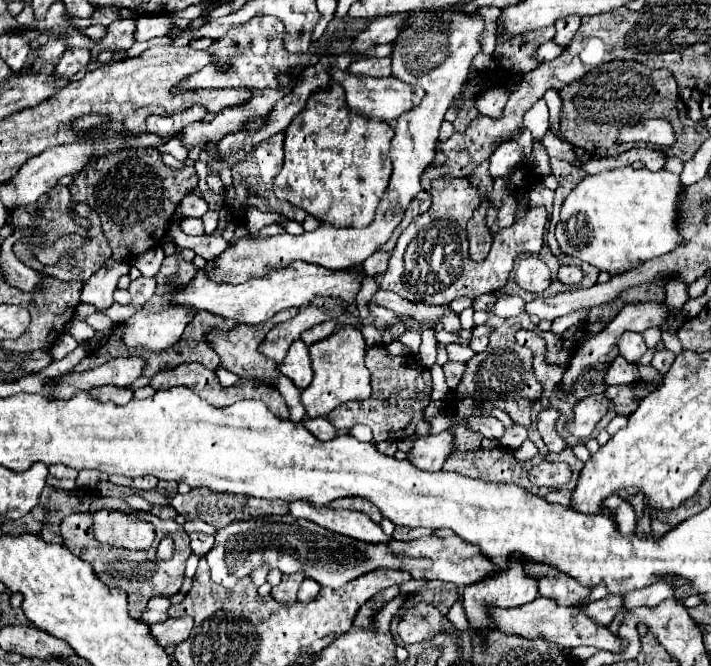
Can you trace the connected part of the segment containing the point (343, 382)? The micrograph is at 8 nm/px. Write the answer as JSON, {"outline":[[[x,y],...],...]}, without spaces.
{"outline":[[[346,326],[334,332],[330,338],[310,346],[310,362],[314,378],[310,386],[302,390],[302,404],[306,408],[308,418],[324,416],[348,400],[366,400],[370,396],[370,372],[364,366],[364,356],[366,356],[366,342],[360,330],[352,326]]]}

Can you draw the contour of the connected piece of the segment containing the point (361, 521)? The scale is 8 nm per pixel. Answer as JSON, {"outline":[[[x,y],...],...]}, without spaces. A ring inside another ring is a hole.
{"outline":[[[290,504],[290,514],[294,518],[308,518],[312,522],[318,522],[326,530],[334,534],[348,536],[352,540],[360,542],[386,542],[390,536],[382,532],[378,524],[368,520],[368,516],[352,510],[328,510],[328,508],[312,508],[312,504]]]}

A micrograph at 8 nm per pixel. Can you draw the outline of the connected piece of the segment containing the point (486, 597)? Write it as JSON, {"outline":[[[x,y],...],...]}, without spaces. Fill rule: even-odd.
{"outline":[[[512,560],[508,570],[498,572],[496,576],[492,576],[492,580],[482,580],[480,584],[468,586],[462,592],[462,606],[464,606],[464,614],[468,618],[470,628],[474,628],[476,632],[482,632],[484,629],[494,629],[492,618],[488,613],[489,608],[516,608],[522,606],[526,602],[532,602],[538,596],[538,586],[534,578],[528,578],[522,572],[522,566],[518,560]]]}

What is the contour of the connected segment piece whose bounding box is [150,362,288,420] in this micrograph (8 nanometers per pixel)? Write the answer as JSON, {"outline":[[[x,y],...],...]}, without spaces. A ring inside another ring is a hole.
{"outline":[[[196,362],[176,366],[172,372],[158,372],[158,374],[152,378],[150,386],[154,386],[156,390],[172,388],[172,386],[186,386],[186,388],[194,390],[200,398],[208,400],[208,404],[212,404],[212,406],[228,406],[228,404],[234,404],[234,402],[238,402],[238,400],[246,400],[246,398],[264,400],[274,416],[278,416],[280,420],[288,420],[288,406],[286,406],[284,398],[280,398],[280,392],[278,392],[276,388],[268,388],[268,386],[264,386],[264,384],[256,384],[254,380],[240,380],[238,384],[234,384],[234,386],[230,386],[230,388],[224,388],[224,386],[218,382],[216,372],[204,368],[202,364],[196,364]]]}

